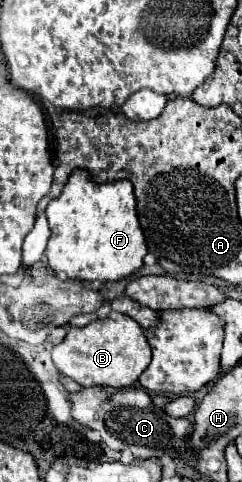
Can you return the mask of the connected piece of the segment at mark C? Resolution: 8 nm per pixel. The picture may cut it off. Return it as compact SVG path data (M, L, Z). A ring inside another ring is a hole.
M102 386L82 388L80 392L68 392L72 404L72 418L90 428L100 432L102 440L112 450L130 450L134 458L178 458L182 462L192 460L192 446L190 446L190 432L192 424L186 418L172 418L162 408L154 408L150 396L142 388L124 388L112 390Z

